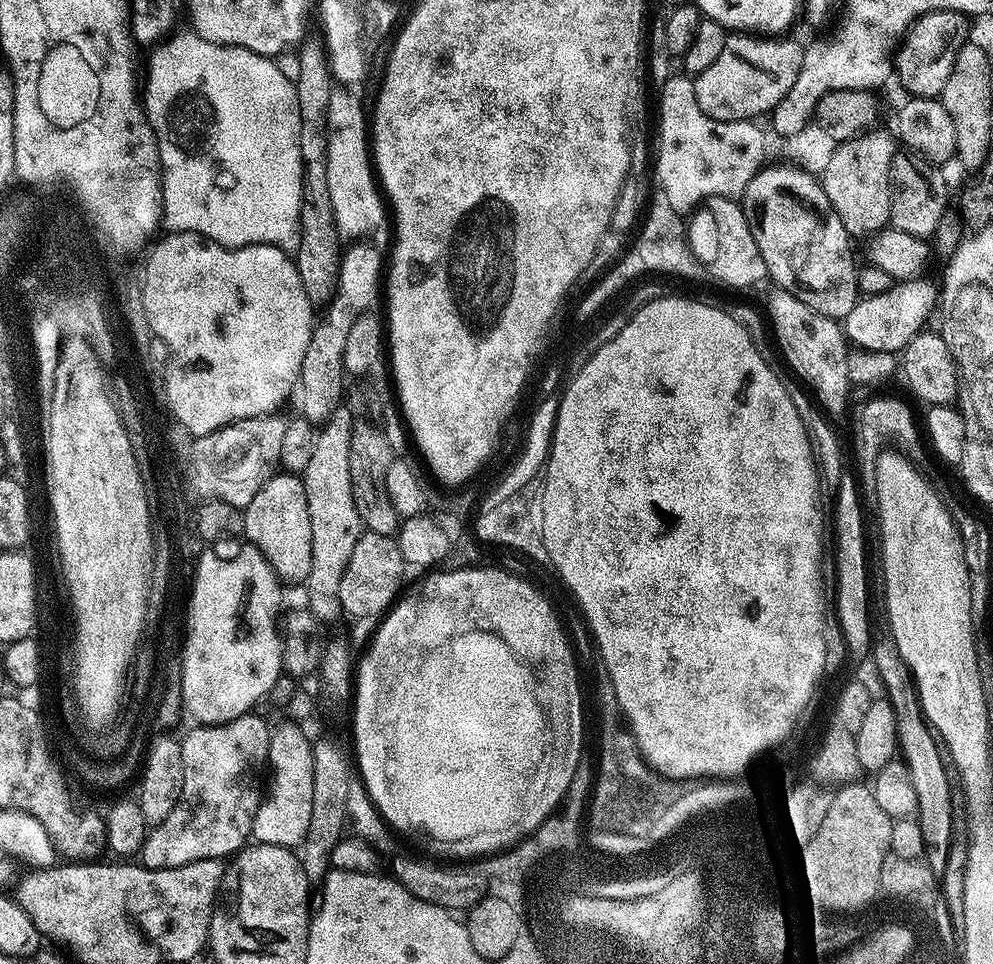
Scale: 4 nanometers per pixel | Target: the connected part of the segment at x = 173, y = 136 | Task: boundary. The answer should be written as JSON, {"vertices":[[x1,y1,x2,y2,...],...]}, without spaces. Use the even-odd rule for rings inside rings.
{"vertices":[[195,30,177,31,163,42,157,43,151,59,152,80,147,95,147,105,152,111,152,125,156,135,156,145,160,151,162,164,163,192,165,208,168,209,170,230,174,232,196,232,213,240,223,248,245,248,251,244,269,244,283,252,295,253,300,245,300,203,302,202,302,182,304,163,300,157,300,115,298,102,294,98,294,86,278,70,275,59,259,56,234,44,215,44,202,38]]}

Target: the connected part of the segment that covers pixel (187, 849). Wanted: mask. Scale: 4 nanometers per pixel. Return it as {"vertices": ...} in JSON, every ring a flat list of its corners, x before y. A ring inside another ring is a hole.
{"vertices":[[249,714,246,716,239,716,225,724,206,724,203,726,192,726,185,736,182,736,180,745,182,746,182,770,184,771,184,785,182,786,182,794,180,800,174,806,174,810,170,810,170,814,166,818,166,822,155,825,145,835,144,842,140,846,138,853,139,863,143,864,146,868,178,868,186,866,190,862,198,862,206,858,214,858,219,860,221,858,231,857,233,854,239,853,241,849,249,843,252,835,252,823,256,817,256,811,262,799,262,788,260,792,260,771,265,771,268,762,268,741,270,739,270,727,263,720,262,717,256,716,257,714]]}

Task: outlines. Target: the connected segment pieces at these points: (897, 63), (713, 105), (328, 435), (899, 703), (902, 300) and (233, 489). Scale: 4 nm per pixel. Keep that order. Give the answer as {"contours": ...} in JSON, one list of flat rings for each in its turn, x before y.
{"contours":[[[954,11,927,12,909,25,902,37,902,43,894,52,894,76,900,79,909,97,939,97,945,86,956,51,967,39,967,17]],[[729,34,726,46,722,46,722,54,707,70,702,70,693,79,694,93,698,98,698,106,703,114,722,122,731,120,755,121,758,116,771,113,773,108,786,98,790,86,798,82,798,70,802,70,804,48,796,40,787,40,784,34]],[[323,425,318,447,312,455,310,466,302,473,306,486,306,506,310,506,310,574,306,581,308,601,306,607,321,621,327,622,331,616,341,615,338,586,342,574,346,574,346,562,358,546,362,531,360,515,354,506,352,488,324,488,324,484,352,484,350,470,344,472,344,464,350,466,350,456,344,456,344,428,329,428]],[[884,634,884,637,873,643,870,658,878,668,886,690,886,698,891,702,895,712,896,729,898,730,897,747,903,763,908,768,911,785,914,786,917,806,916,819,919,821,920,829,923,832,924,858,931,869,933,879,940,880,940,877,947,872,948,864,950,868,951,843,954,838,952,835,952,800,946,762,937,737,924,719,915,681,912,679,912,672,897,650,897,643,894,642,890,634]],[[925,279,895,283,888,293,857,299,854,310,842,321,844,335,857,349,866,352,899,353,922,331,927,315,938,304,937,285,926,284]],[[280,414,255,416,239,420,223,427,224,432,209,436,196,444,194,457,189,461,196,465,197,484,201,491,215,500,230,502,230,506,243,510,262,490,270,477,277,475,282,454,282,438,286,434,288,420]]]}

